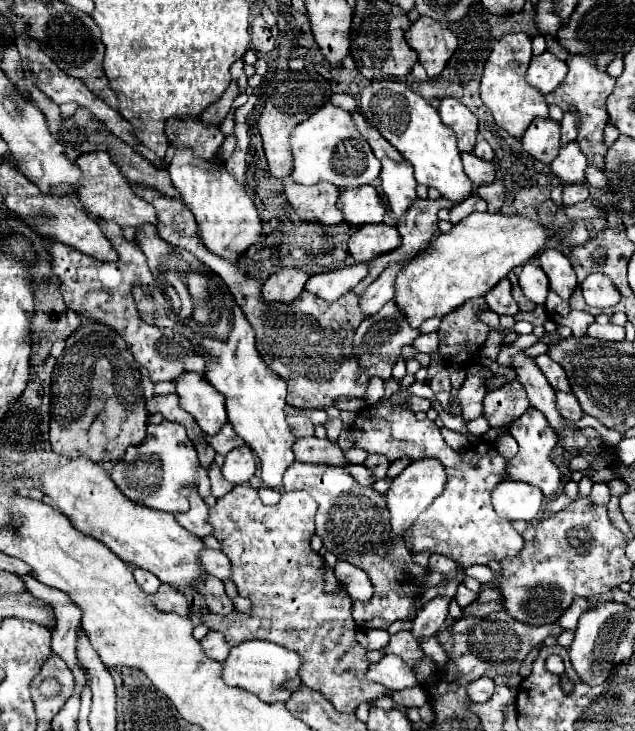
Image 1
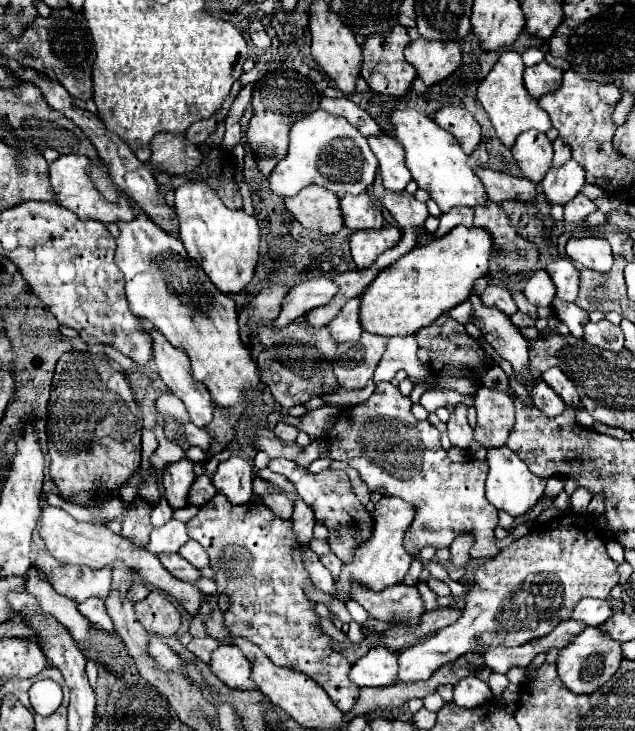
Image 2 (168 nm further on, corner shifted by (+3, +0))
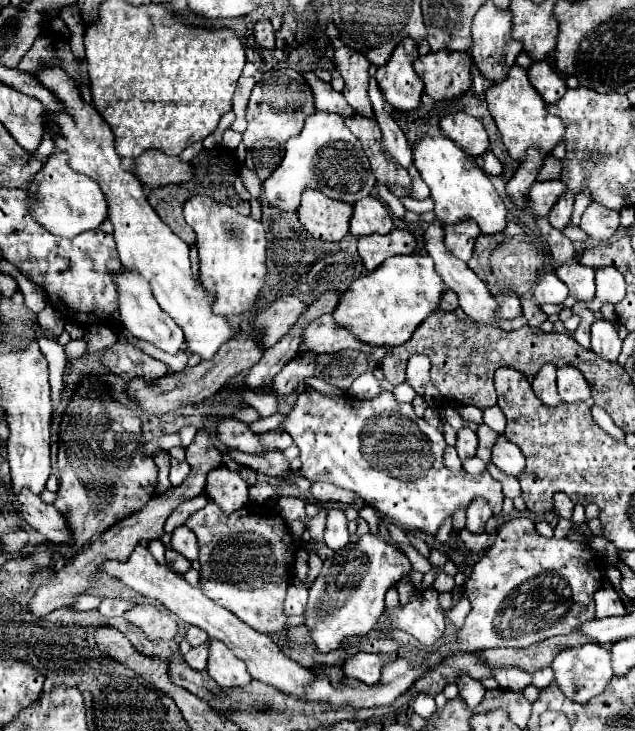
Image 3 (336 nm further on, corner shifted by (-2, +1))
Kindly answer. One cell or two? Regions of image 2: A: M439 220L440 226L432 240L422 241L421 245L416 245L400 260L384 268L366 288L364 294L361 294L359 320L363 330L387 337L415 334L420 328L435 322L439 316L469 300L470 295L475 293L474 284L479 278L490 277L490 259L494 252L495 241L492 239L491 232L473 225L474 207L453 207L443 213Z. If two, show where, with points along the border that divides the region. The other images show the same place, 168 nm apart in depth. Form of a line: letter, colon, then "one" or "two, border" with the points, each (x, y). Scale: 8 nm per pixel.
A: two, border (472, 226), (456, 225), (445, 234), (434, 237)

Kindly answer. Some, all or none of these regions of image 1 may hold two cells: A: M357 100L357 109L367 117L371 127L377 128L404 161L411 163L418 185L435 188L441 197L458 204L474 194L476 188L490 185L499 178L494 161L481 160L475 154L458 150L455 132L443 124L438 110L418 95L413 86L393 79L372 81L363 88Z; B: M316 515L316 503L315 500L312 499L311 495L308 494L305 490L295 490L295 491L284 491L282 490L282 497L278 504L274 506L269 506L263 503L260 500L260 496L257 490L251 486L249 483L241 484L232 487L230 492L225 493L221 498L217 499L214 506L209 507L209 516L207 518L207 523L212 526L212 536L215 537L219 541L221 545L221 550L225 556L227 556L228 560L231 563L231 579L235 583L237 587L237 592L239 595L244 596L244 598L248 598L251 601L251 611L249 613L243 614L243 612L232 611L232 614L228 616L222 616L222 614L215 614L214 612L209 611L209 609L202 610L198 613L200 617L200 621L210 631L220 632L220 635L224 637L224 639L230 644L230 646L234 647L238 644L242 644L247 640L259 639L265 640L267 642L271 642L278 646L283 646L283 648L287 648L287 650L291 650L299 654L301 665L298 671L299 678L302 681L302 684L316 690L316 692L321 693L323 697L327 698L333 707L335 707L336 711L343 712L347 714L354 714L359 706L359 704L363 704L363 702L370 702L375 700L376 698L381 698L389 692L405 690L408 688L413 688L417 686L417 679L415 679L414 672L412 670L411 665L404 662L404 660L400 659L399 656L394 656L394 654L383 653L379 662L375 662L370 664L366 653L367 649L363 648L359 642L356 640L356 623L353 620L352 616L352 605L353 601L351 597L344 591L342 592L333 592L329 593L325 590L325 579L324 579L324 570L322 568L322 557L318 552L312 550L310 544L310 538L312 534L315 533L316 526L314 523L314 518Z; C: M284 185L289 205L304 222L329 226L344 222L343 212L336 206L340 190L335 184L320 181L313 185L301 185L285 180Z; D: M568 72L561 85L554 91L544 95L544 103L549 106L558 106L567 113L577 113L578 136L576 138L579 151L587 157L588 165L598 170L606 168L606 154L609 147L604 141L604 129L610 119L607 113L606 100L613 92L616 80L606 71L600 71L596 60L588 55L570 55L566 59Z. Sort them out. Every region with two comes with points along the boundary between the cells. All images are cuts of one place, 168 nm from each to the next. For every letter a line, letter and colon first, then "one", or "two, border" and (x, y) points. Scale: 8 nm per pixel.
A: two, border (462, 153), (460, 158), (464, 173), (476, 187)
B: two, border (370, 664), (364, 674), (365, 677), (382, 685), (388, 692)
C: one
D: one

